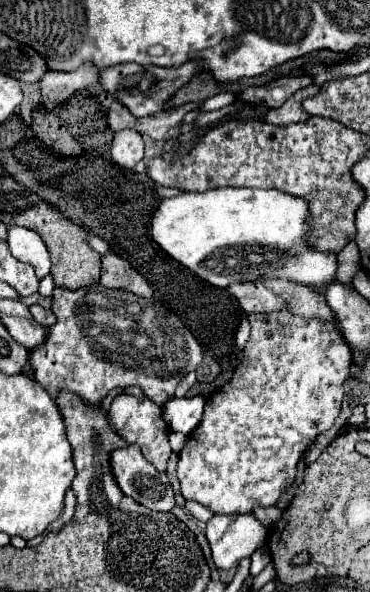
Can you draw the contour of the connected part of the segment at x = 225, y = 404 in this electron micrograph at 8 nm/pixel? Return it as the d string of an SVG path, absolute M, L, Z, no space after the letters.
M288 310L284 312L270 312L270 314L262 314L262 312L254 312L248 314L252 332L250 332L250 340L244 346L244 358L242 362L236 366L232 380L220 390L216 392L206 404L204 404L204 414L202 414L202 422L198 424L198 428L188 436L186 446L182 448L182 452L178 454L178 466L176 466L176 474L180 480L180 492L186 500L194 500L200 502L202 506L210 508L216 514L246 514L252 512L258 506L274 506L280 496L286 492L286 488L290 488L290 484L294 482L296 476L296 464L302 458L304 450L310 446L310 442L322 434L324 430L332 428L334 420L340 414L342 402L344 402L344 382L350 376L350 366L352 366L352 352L350 346L346 344L340 328L336 322L328 322L328 320L320 320L320 318L302 318L296 316Z

